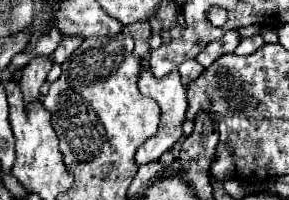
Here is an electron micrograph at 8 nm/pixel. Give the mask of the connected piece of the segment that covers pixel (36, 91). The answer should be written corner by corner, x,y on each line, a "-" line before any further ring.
39,56
39,58
33,58
25,70
23,70
23,76
21,76
21,92
23,92
23,98
25,98
25,104
31,104
35,100
41,98
41,86
47,78
47,72
51,70
51,60
47,56

